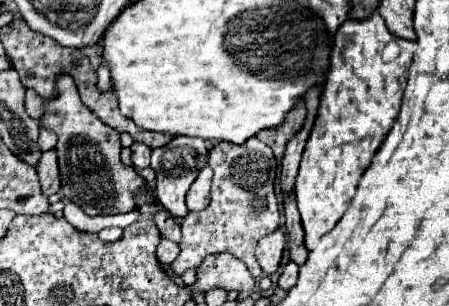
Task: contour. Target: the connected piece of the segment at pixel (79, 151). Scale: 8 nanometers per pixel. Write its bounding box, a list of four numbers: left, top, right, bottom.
[41,76,145,216]

